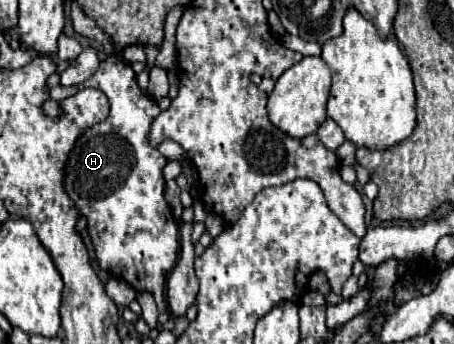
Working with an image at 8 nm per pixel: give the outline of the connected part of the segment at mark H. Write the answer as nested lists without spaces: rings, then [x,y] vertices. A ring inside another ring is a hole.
[[[115,53],[107,55],[99,69],[95,71],[95,75],[91,79],[87,79],[85,83],[77,85],[77,87],[55,87],[49,91],[47,101],[43,103],[43,113],[47,117],[57,117],[61,113],[61,101],[75,95],[79,89],[95,85],[97,89],[101,89],[107,99],[109,99],[109,115],[103,123],[95,123],[93,127],[85,129],[81,133],[81,137],[75,141],[67,163],[65,163],[65,181],[63,181],[63,189],[69,195],[69,199],[77,205],[79,213],[87,219],[87,231],[91,235],[93,241],[93,249],[95,249],[95,259],[99,263],[101,269],[109,271],[111,275],[125,279],[131,287],[135,287],[137,291],[149,291],[153,293],[157,307],[161,311],[159,315],[159,323],[165,323],[171,319],[167,301],[165,301],[165,279],[169,275],[169,271],[173,269],[177,255],[179,255],[179,229],[175,225],[173,213],[165,201],[165,179],[163,179],[163,167],[167,165],[167,159],[153,149],[147,143],[147,131],[151,127],[151,119],[155,115],[159,115],[159,107],[157,103],[139,89],[137,85],[137,77],[131,69],[129,63],[121,61]]]

